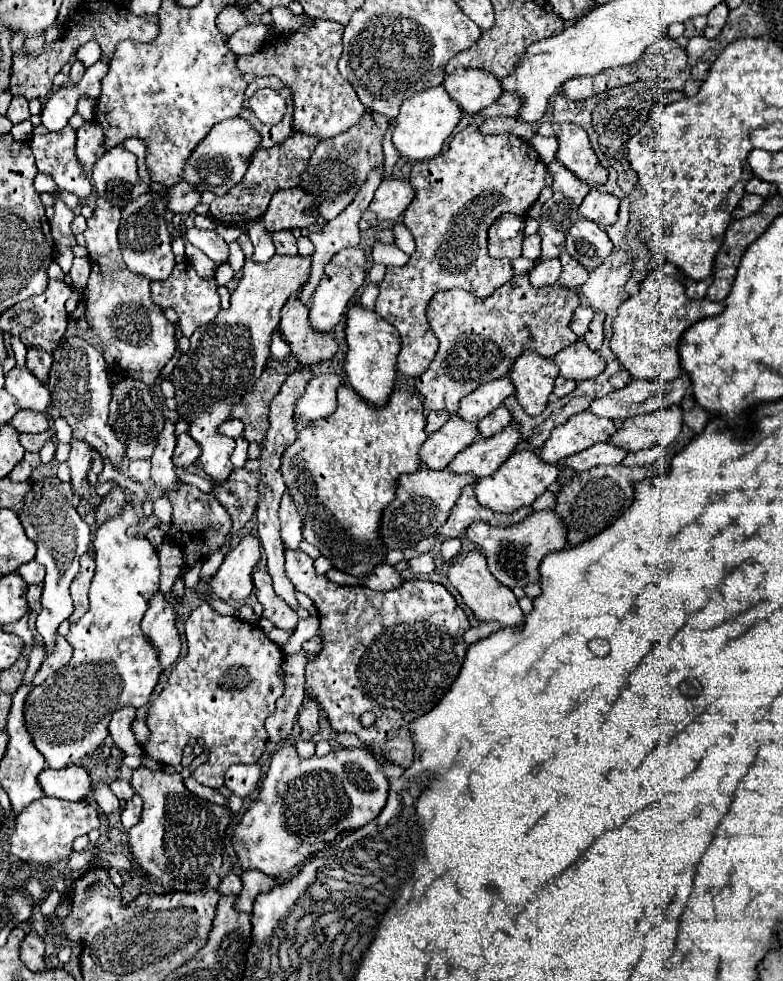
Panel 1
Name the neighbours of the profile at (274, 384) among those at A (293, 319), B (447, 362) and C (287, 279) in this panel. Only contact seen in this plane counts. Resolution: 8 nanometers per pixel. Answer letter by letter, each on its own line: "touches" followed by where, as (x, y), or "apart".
A: touches (296, 358)
B: apart
C: touches (249, 390)

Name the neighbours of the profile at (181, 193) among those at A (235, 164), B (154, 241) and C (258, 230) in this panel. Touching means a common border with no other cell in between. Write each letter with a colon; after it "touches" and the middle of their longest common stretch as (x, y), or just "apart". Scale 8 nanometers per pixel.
A: touches (192, 185)
B: touches (167, 201)
C: apart

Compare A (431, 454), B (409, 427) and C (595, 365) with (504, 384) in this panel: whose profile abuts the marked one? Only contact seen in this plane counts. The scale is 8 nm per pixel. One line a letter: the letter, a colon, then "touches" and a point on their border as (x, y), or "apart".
A: touches (466, 419)
B: apart
C: apart

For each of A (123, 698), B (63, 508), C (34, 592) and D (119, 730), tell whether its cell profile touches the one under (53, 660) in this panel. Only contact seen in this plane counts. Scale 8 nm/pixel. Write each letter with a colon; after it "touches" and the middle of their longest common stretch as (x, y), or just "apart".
A: touches (60, 667)
B: touches (55, 645)
C: apart
D: apart

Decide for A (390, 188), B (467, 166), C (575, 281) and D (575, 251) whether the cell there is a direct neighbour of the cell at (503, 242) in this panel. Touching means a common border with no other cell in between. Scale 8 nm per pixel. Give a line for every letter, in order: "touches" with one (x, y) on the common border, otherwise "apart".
A: apart
B: touches (487, 235)
C: apart
D: apart

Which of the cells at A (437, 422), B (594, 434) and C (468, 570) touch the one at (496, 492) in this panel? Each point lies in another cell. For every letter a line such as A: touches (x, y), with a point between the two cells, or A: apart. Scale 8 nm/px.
A: apart
B: touches (545, 462)
C: apart

